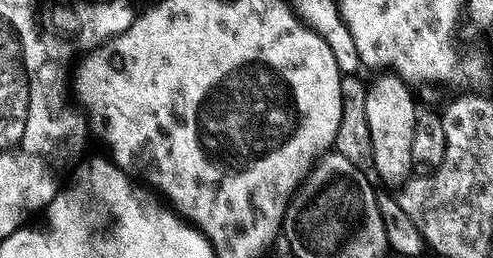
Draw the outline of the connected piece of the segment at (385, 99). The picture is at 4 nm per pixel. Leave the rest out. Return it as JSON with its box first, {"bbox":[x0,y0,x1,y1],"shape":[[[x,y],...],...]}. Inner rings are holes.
{"bbox":[364,71,420,186],"shape":[[[383,71],[375,76],[378,77],[374,81],[369,81],[364,102],[364,112],[368,114],[368,134],[372,134],[372,172],[388,184],[401,186],[414,172],[412,134],[416,131],[420,112],[414,109],[411,85],[405,84],[393,72]]]}

